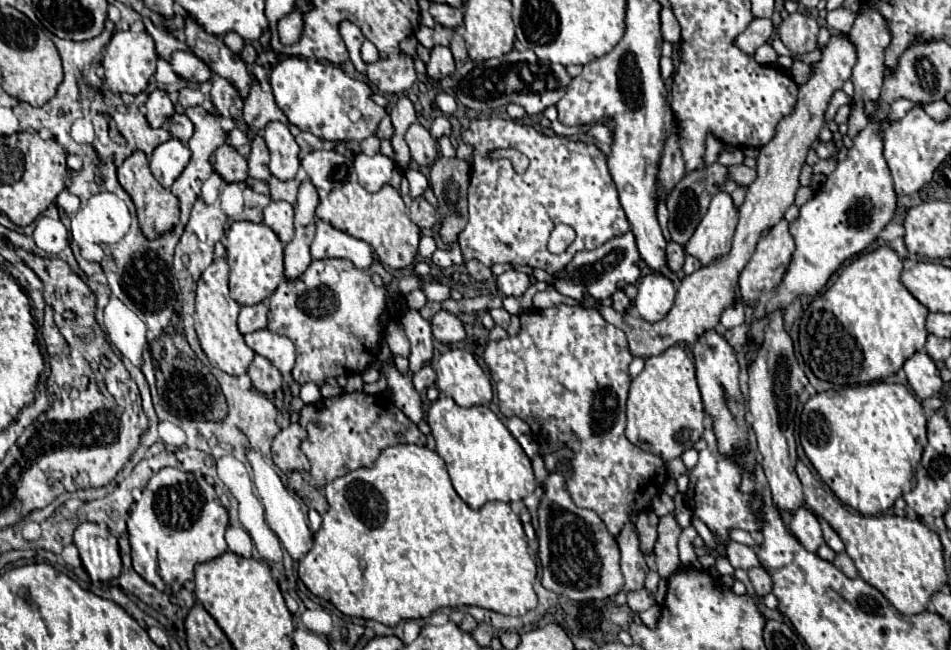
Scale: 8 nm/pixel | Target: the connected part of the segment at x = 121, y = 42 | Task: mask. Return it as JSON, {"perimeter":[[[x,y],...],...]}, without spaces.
{"perimeter":[[[118,31],[112,35],[112,41],[104,49],[104,57],[102,57],[102,67],[106,71],[104,81],[114,93],[118,91],[118,93],[138,95],[148,87],[148,81],[156,71],[156,61],[158,61],[156,47],[154,47],[152,37],[146,31],[142,31],[142,33]]]}

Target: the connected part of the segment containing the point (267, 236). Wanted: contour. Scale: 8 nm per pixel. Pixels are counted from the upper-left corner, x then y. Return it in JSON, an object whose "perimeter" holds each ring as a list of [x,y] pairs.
{"perimeter":[[[234,221],[226,233],[226,261],[230,265],[230,295],[240,305],[254,305],[272,295],[284,281],[284,245],[264,223]]]}

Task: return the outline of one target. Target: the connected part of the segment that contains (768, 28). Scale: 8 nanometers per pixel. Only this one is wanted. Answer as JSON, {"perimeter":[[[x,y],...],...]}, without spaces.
{"perimeter":[[[754,19],[754,21],[746,27],[746,31],[742,31],[742,33],[734,39],[734,43],[736,43],[736,47],[738,47],[742,53],[754,55],[754,51],[770,39],[772,31],[774,31],[774,25],[772,25],[770,19]]]}

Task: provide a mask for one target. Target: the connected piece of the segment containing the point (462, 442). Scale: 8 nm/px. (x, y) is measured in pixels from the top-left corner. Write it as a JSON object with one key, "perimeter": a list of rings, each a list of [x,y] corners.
{"perimeter":[[[440,397],[426,413],[426,421],[436,439],[436,453],[446,461],[456,493],[472,509],[486,501],[518,501],[536,489],[532,463],[508,427],[488,409],[462,409],[450,397]]]}

